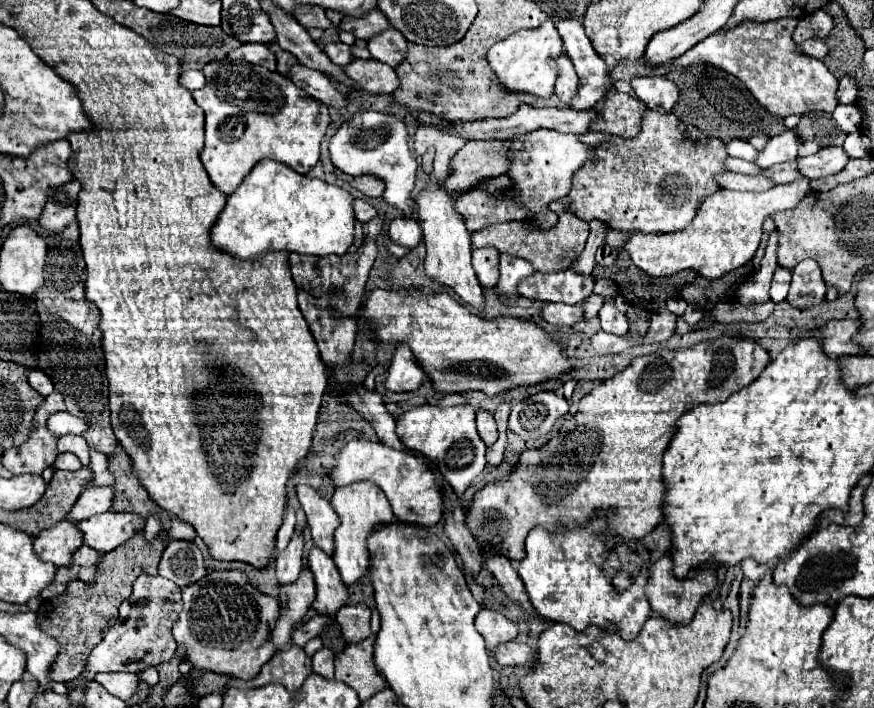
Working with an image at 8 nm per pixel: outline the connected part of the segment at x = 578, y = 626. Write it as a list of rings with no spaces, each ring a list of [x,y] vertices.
[[[604,518],[590,520],[582,528],[564,532],[546,532],[544,528],[534,528],[526,538],[526,558],[518,566],[518,574],[526,586],[534,610],[542,618],[568,624],[578,632],[594,624],[606,632],[620,634],[622,640],[630,642],[638,636],[652,612],[644,596],[646,578],[638,578],[632,588],[624,592],[618,592],[612,586],[612,582],[602,570],[602,564],[604,556],[622,538],[600,542],[600,532],[604,534],[604,530]]]

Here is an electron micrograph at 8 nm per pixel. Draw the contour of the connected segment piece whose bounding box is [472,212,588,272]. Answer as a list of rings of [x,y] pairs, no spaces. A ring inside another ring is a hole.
[[[560,212],[560,220],[552,230],[536,230],[532,228],[530,222],[506,222],[506,224],[494,224],[490,228],[484,228],[480,232],[472,234],[472,248],[484,248],[492,246],[498,252],[506,252],[518,258],[524,258],[532,264],[534,270],[538,272],[556,272],[556,270],[566,270],[572,266],[572,262],[580,256],[588,240],[588,222],[580,220],[574,214]]]

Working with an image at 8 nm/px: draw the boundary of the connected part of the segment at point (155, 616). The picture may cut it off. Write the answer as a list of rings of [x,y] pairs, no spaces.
[[[138,576],[132,596],[120,606],[120,622],[116,622],[104,640],[92,650],[82,676],[92,680],[98,672],[142,672],[150,666],[168,662],[178,648],[172,636],[172,624],[176,622],[180,608],[182,592],[176,584],[162,576]]]

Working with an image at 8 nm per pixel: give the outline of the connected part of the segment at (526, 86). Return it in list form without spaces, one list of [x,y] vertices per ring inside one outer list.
[[[546,20],[536,30],[520,30],[502,42],[496,42],[488,50],[488,62],[498,74],[500,82],[512,92],[528,92],[540,98],[550,98],[554,94],[556,82],[556,58],[562,52],[562,40],[552,20]]]

